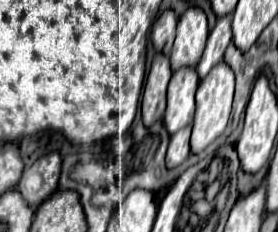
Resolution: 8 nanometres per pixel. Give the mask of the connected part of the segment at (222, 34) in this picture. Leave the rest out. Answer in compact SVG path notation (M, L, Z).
M224 16L224 18L220 18L220 20L216 22L214 30L210 32L206 50L204 50L204 54L202 54L202 60L200 60L200 64L196 66L200 80L206 78L206 74L208 74L216 64L222 62L224 50L226 50L228 44L232 42L232 28L230 28L230 24L232 24L232 16Z

